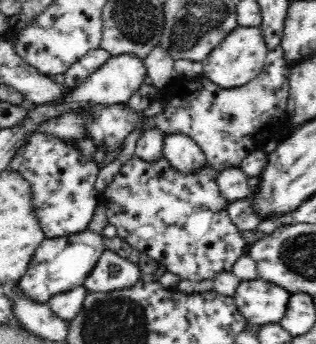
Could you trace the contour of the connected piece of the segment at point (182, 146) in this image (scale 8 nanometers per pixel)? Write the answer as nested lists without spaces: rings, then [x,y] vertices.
[[[172,134],[164,138],[163,158],[180,174],[196,174],[207,164],[199,146],[182,134]]]

